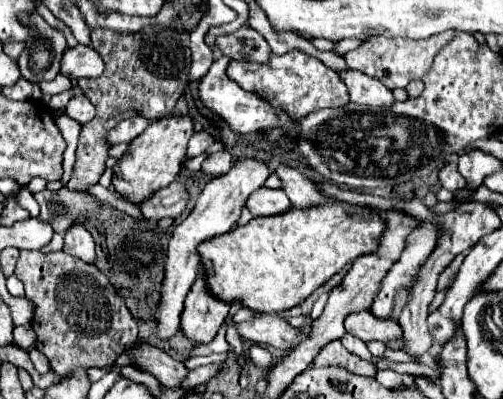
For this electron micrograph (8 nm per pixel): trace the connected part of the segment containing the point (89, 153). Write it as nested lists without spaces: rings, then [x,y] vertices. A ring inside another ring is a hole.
[[[144,27],[132,35],[116,35],[114,31],[98,29],[92,35],[92,47],[102,55],[106,69],[98,79],[78,79],[80,89],[96,107],[96,117],[82,125],[74,173],[66,185],[70,191],[86,191],[88,185],[98,183],[112,149],[106,133],[112,131],[114,125],[126,117],[142,115],[148,121],[156,121],[170,115],[178,97],[188,87],[190,73],[190,47],[186,37],[176,29]]]

